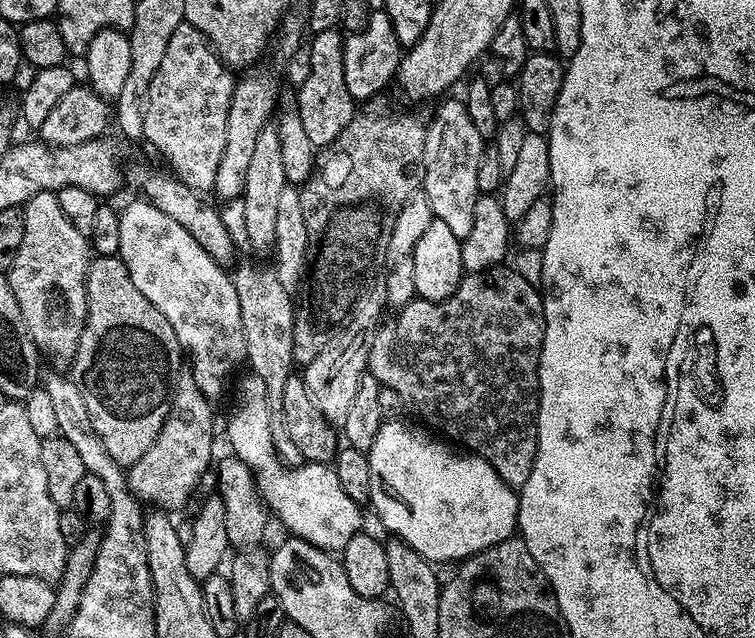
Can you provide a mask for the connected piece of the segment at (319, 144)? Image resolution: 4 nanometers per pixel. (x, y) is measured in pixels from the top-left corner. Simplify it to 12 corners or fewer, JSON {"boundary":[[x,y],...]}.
{"boundary":[[315,33],[294,100],[317,150],[352,121],[344,36]]}

